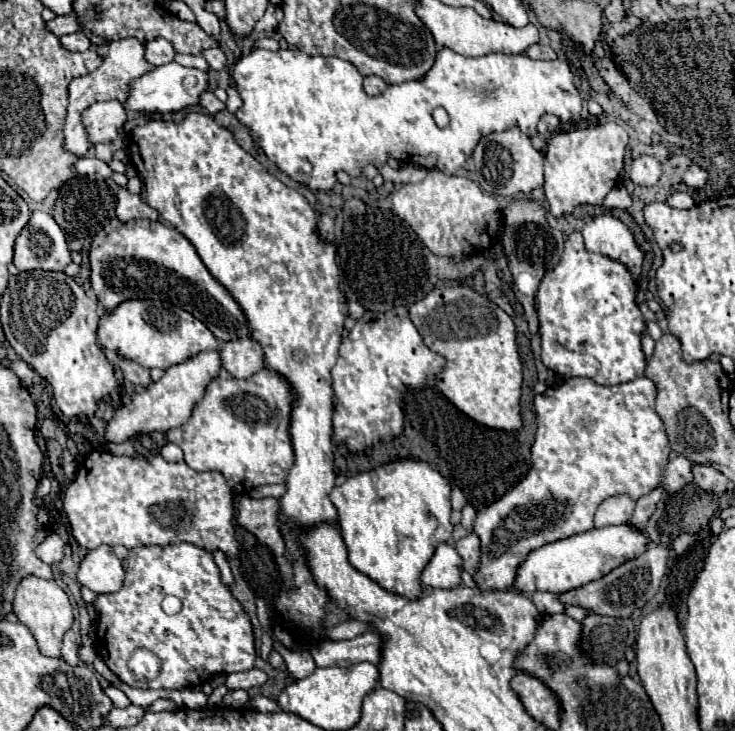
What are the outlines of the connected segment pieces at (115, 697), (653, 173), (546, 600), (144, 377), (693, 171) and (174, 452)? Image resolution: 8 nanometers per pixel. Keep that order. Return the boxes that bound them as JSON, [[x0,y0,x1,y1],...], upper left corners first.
[[104,686,130,708],[630,156,662,186],[532,592,566,614],[118,356,152,386],[684,164,706,188],[160,442,184,462]]

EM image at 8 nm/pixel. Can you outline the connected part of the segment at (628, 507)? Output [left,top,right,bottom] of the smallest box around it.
[594,494,636,528]

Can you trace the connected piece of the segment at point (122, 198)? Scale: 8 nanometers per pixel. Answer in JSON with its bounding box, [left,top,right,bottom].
[116,188,158,222]

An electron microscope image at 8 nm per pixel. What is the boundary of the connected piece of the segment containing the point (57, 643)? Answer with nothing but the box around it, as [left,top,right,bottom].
[12,576,74,658]

